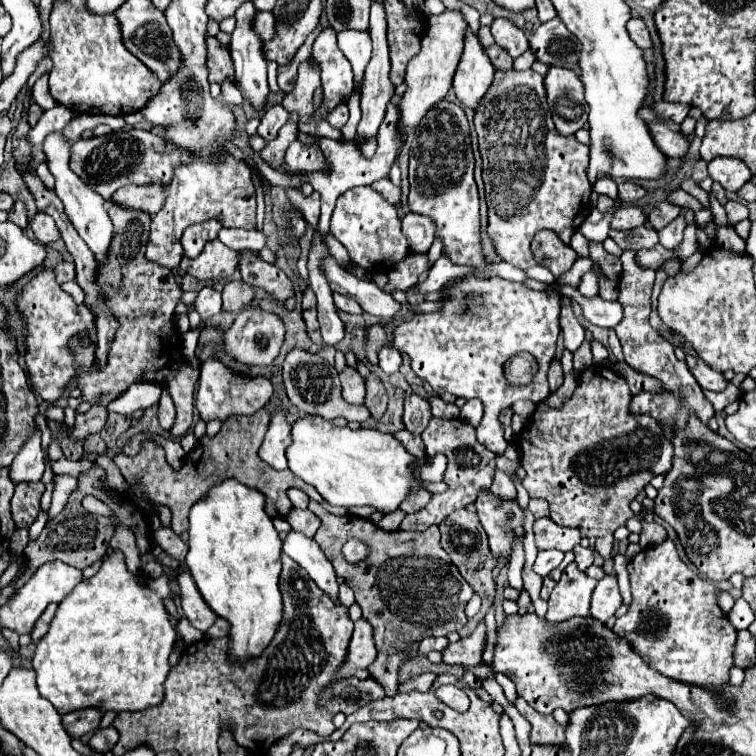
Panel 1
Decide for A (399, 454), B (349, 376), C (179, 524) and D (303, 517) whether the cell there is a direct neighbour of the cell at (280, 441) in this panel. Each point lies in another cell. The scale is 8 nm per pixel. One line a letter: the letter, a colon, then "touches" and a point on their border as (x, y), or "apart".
A: touches (287, 446)
B: apart
C: touches (260, 447)
D: apart

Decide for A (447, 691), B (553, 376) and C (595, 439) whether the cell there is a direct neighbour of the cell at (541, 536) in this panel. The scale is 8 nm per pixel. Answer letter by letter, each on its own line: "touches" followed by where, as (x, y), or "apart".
A: apart
B: apart
C: touches (565, 526)

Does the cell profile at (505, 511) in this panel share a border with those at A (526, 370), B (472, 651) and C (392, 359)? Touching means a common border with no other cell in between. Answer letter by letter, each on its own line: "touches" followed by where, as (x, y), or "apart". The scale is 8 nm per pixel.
A: apart
B: apart
C: apart

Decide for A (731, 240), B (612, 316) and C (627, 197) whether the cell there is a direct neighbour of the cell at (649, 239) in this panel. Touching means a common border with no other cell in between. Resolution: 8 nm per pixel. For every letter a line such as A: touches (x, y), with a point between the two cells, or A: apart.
A: apart
B: apart
C: apart

